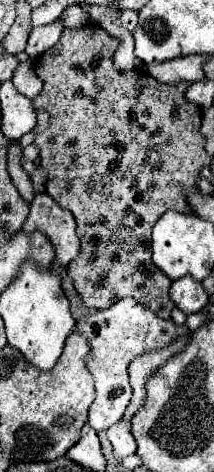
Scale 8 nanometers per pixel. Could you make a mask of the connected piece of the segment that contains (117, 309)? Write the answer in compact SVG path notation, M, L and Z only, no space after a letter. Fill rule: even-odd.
M133 298L119 300L111 308L81 316L75 322L75 330L85 334L91 348L91 352L87 354L87 368L95 378L95 400L89 408L89 426L97 432L107 430L109 426L119 422L131 400L133 390L127 374L127 366L131 364L131 360L135 360L139 354L161 350L175 338L189 334L189 328L185 324L175 324L171 318L157 318L157 314L153 314L149 308L141 306Z

